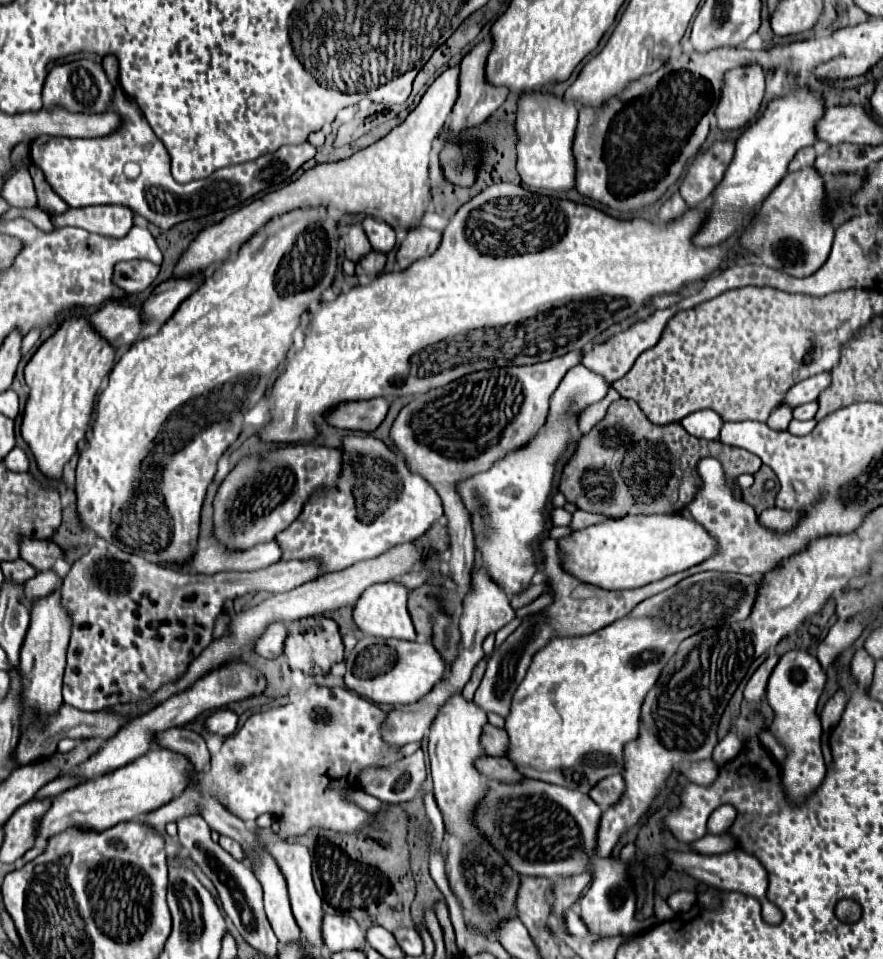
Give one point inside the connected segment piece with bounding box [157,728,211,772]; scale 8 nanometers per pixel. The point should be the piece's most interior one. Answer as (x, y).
(190, 744)

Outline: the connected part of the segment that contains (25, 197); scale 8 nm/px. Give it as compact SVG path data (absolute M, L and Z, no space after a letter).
M23 156L21 160L15 162L15 174L5 182L3 192L1 192L1 196L11 206L19 206L19 208L31 208L37 204L33 180L31 180L31 174L29 174L25 162L29 162L29 156Z

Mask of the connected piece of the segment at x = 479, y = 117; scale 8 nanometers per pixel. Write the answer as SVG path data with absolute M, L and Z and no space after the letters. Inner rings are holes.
M483 40L481 44L477 44L461 62L461 72L459 72L459 96L457 102L453 106L453 114L447 120L447 128L451 134L461 134L465 130L473 130L479 128L507 98L507 88L495 88L491 84L485 82L483 76L483 68L485 68L485 58L491 50L491 40Z

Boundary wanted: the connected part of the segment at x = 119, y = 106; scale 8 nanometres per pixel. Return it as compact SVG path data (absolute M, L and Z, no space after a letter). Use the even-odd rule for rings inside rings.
M119 86L115 88L111 98L111 110L121 118L119 128L111 134L85 140L39 136L31 142L31 160L45 172L45 178L51 184L51 188L69 206L79 208L95 204L123 204L129 206L133 212L141 214L143 218L147 218L149 222L153 222L155 226L159 226L161 230L169 230L171 226L191 218L201 218L217 210L239 206L255 194L283 184L307 160L315 156L315 146L309 142L287 144L275 152L255 158L253 162L227 166L215 170L209 178L179 184L171 176L169 156L163 142L155 136L135 100L129 98ZM127 162L137 162L141 168L139 176L133 180L123 174L123 166Z

